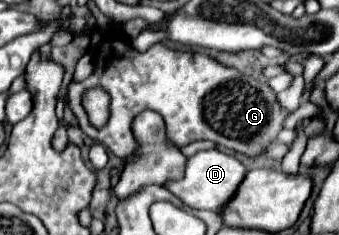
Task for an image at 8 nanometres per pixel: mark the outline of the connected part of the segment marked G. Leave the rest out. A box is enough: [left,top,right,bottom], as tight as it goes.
[68,38,286,158]

